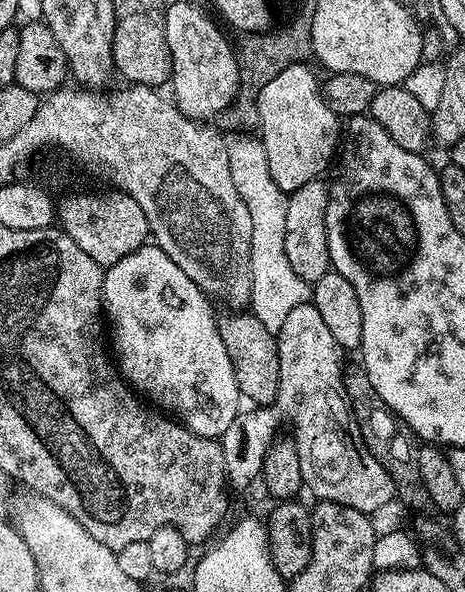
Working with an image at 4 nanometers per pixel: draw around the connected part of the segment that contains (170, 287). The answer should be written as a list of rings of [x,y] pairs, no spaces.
[[[148,243],[104,272],[102,299],[110,321],[109,341],[115,344],[114,356],[123,380],[160,410],[178,418],[197,436],[222,437],[225,427],[229,427],[241,411],[241,394],[233,375],[233,363],[229,363],[229,351],[225,351],[225,343],[221,343],[216,310],[211,310],[212,302],[207,294],[200,291],[197,283],[193,283],[165,251]]]

